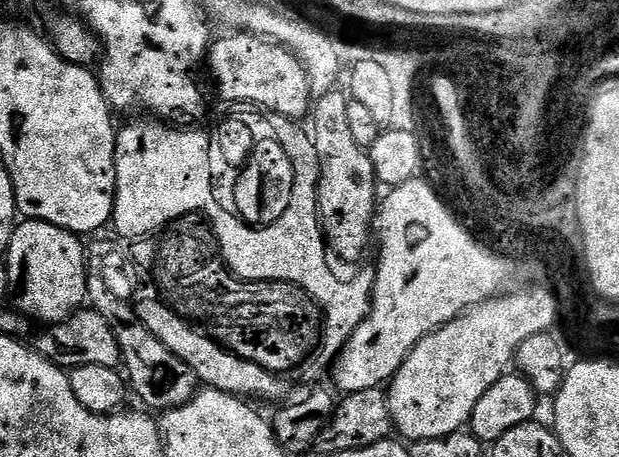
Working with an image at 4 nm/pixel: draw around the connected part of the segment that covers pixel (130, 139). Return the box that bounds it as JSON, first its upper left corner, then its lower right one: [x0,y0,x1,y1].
[113,118,375,356]

